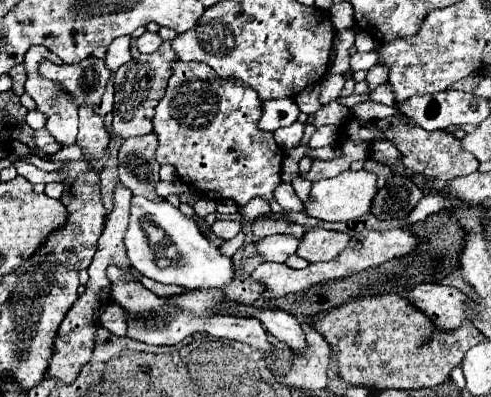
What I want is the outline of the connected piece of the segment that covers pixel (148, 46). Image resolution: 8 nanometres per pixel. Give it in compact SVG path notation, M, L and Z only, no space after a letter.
M145 31L145 33L137 39L137 49L139 49L141 53L153 53L155 49L159 49L161 43L163 43L163 39L161 39L159 33Z

